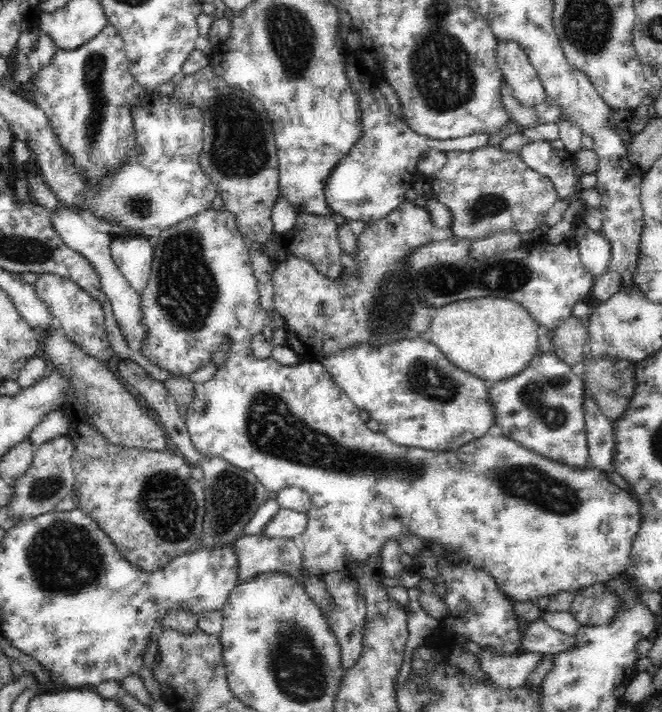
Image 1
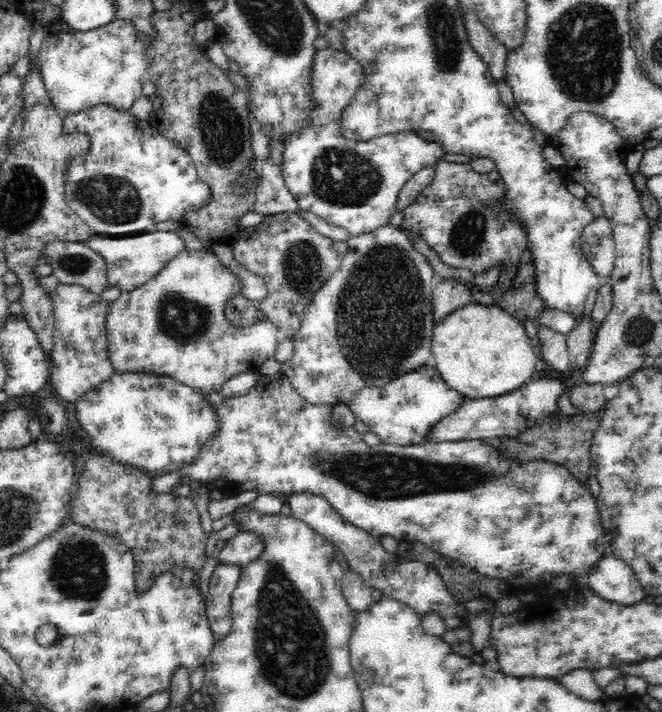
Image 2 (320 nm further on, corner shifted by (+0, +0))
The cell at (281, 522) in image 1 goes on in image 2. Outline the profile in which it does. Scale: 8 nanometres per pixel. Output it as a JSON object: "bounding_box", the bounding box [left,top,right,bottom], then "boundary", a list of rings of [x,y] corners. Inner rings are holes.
{"bounding_box":[216,531,264,568],"boundary":[[[252,531],[238,532],[226,540],[224,548],[216,552],[218,564],[235,563],[243,568],[259,557],[264,550],[264,541]]]}

